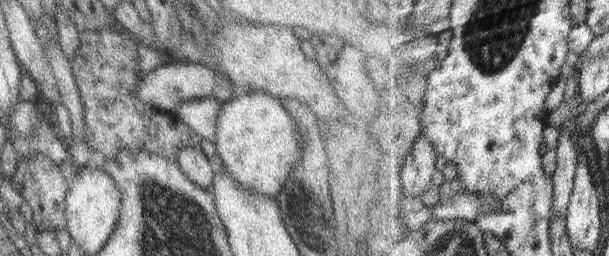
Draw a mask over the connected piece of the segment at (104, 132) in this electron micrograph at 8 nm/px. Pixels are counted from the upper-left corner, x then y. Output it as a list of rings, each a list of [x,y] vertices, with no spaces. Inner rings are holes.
[[[109,30],[81,33],[78,38],[79,47],[70,57],[70,70],[82,103],[82,141],[91,153],[97,151],[108,160],[120,149],[143,150],[175,162],[181,148],[199,149],[201,138],[172,113],[155,110],[134,97],[134,87],[143,75],[137,65],[135,39]]]

